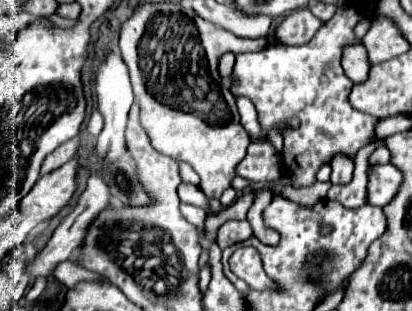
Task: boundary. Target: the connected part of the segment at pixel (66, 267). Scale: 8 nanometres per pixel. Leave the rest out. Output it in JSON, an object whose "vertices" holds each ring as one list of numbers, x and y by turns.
{"vertices":[[72,261,60,263,60,265,56,267,54,277,56,277,58,281,62,281,68,289,74,287,76,283,80,283,80,281,96,281,96,279,102,279,100,275,96,275,96,273,92,273,92,271,86,271,86,269,76,267]]}

